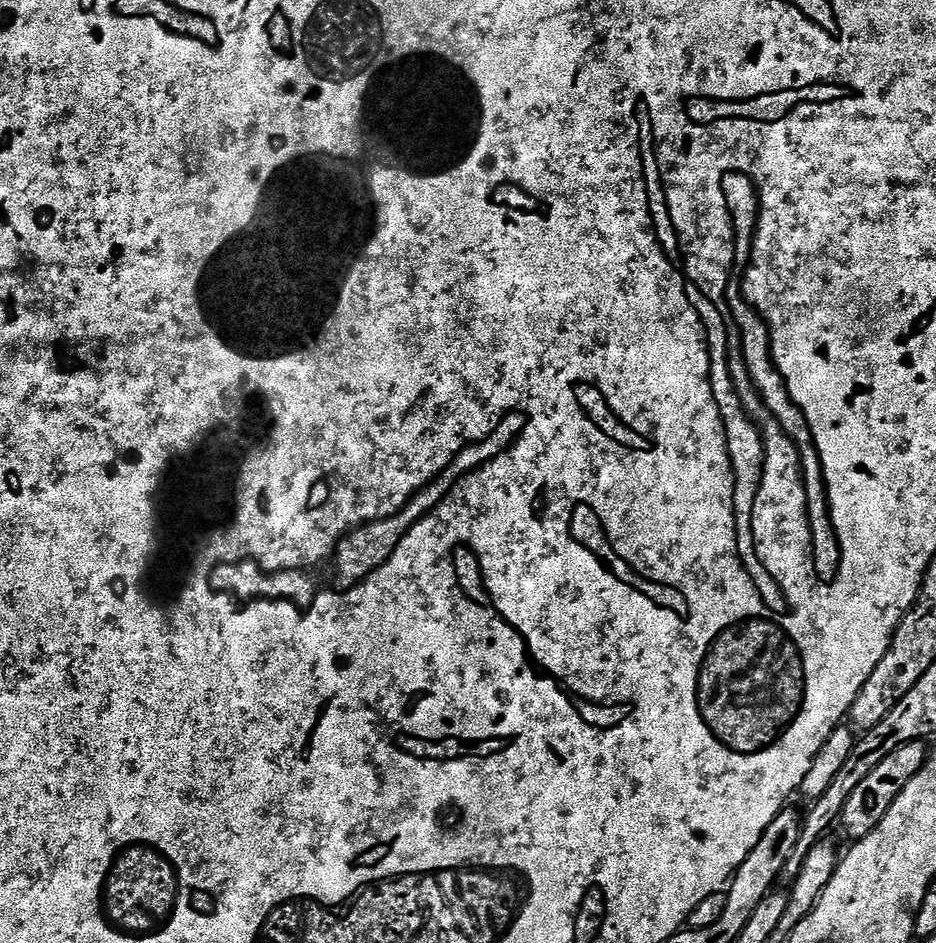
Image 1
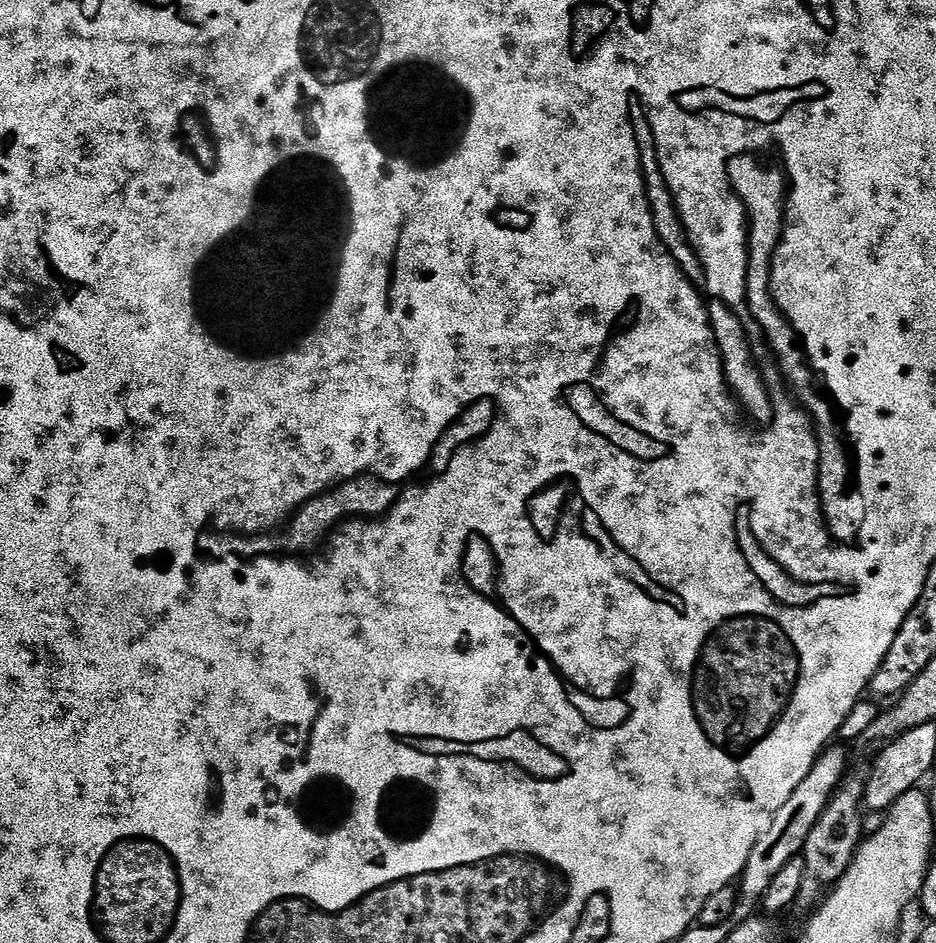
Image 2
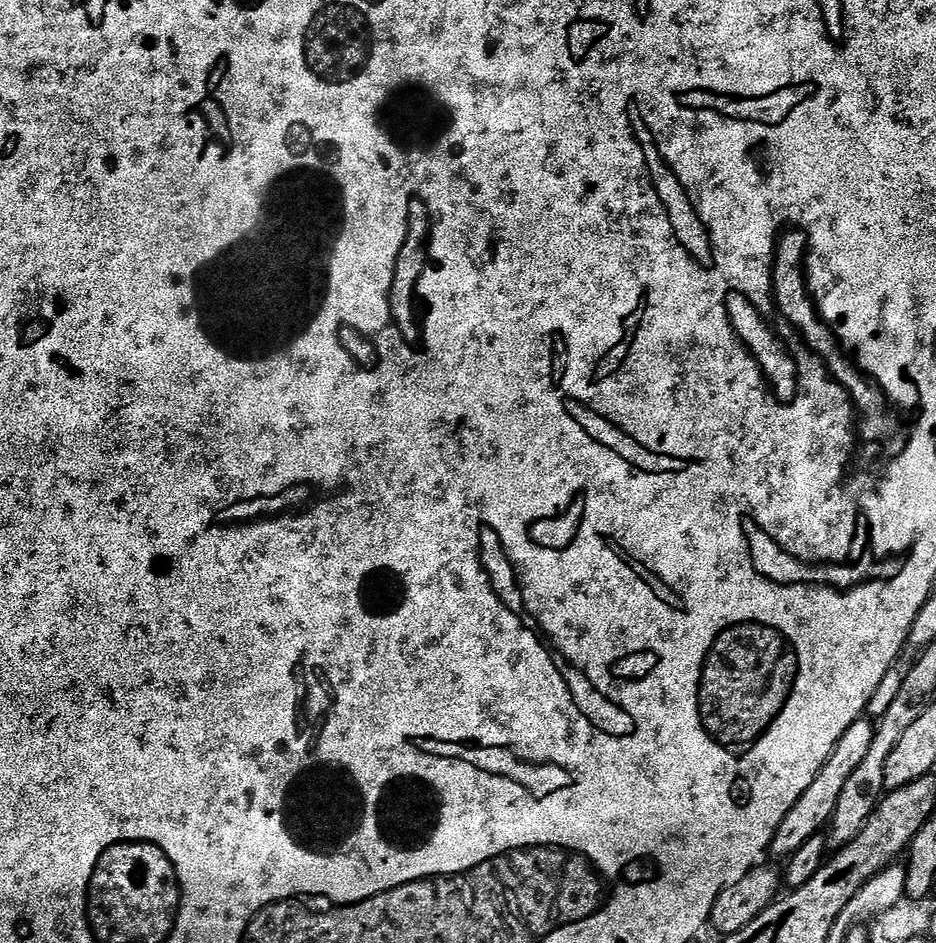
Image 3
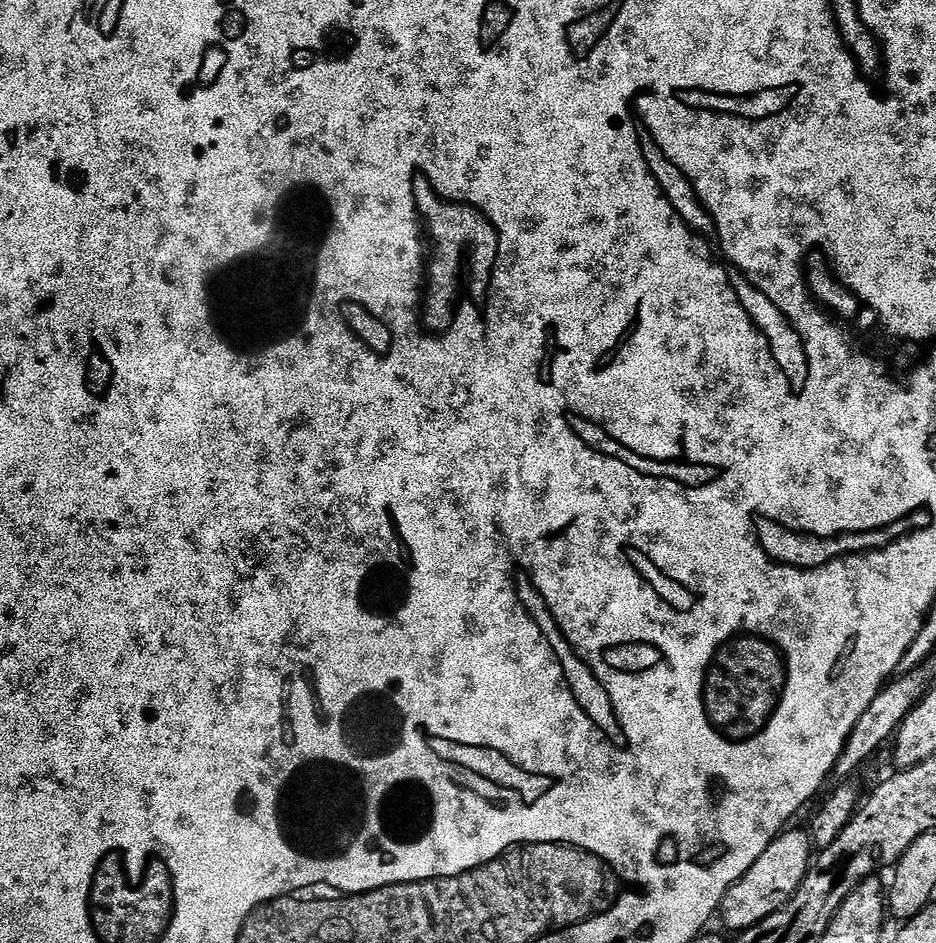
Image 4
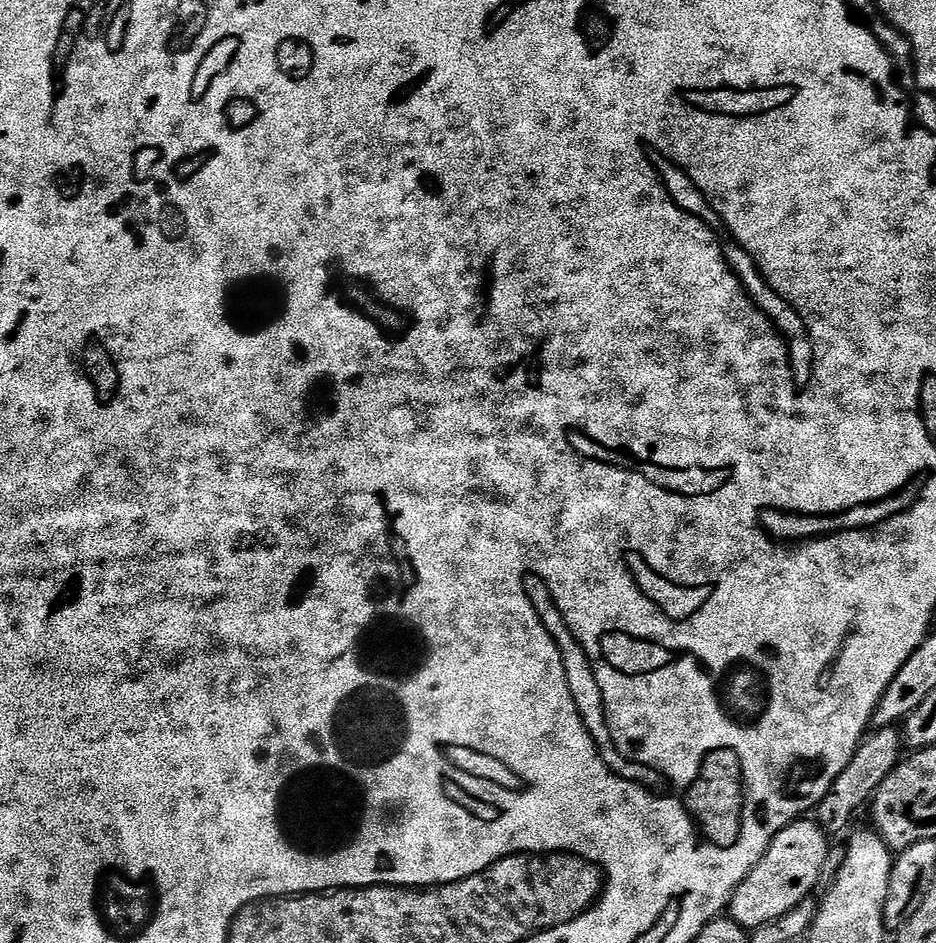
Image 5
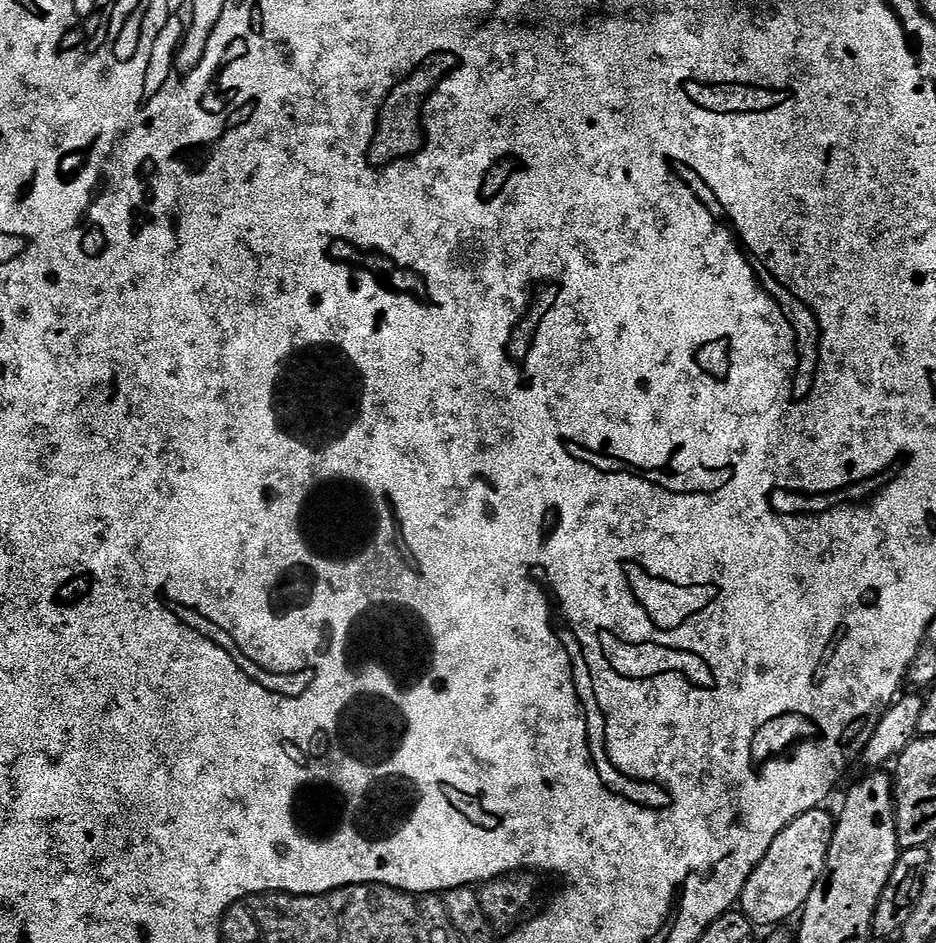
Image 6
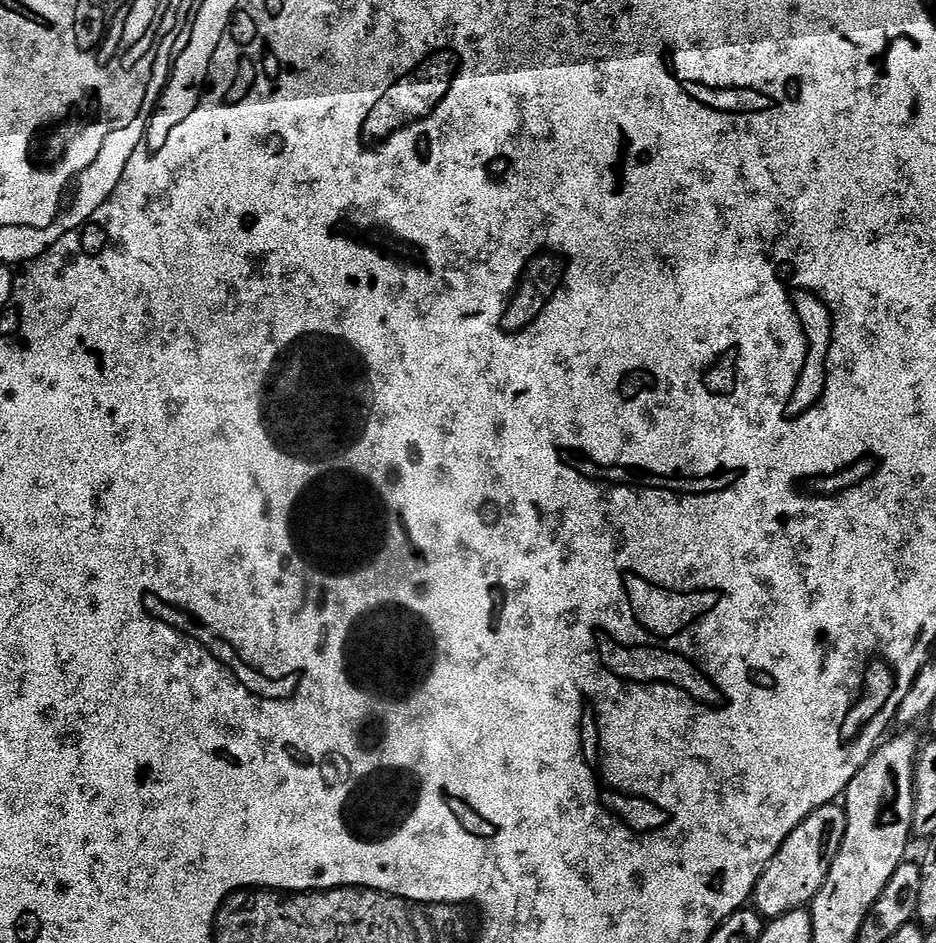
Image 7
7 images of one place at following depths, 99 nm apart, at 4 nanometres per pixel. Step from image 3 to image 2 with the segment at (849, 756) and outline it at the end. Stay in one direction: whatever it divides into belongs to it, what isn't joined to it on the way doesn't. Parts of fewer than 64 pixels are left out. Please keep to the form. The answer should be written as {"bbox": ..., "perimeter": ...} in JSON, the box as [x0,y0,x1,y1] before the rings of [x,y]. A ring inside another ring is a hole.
{"bbox":[735,746,849,921],"perimeter":[[[835,746],[825,748],[814,762],[810,774],[806,774],[806,778],[802,778],[798,790],[794,790],[794,794],[790,794],[790,799],[782,805],[782,810],[778,810],[778,814],[774,814],[774,822],[770,822],[770,830],[766,830],[766,834],[762,834],[762,838],[758,838],[754,850],[750,850],[750,858],[738,881],[735,914],[737,921],[752,919],[754,913],[761,907],[770,881],[781,872],[782,866],[786,866],[786,862],[790,862],[790,858],[803,853],[806,838],[810,838],[810,830],[814,830],[814,822],[818,822],[818,818],[822,818],[822,810],[826,810],[836,789],[843,782],[849,771],[847,768],[848,756],[842,749],[835,748]]]}

